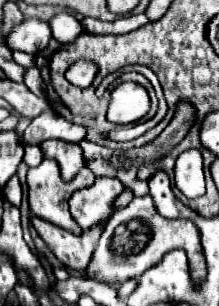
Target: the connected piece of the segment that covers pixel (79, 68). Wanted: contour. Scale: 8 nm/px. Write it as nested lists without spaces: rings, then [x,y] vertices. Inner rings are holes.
[[[78,60],[78,62],[74,62],[74,64],[68,68],[66,78],[68,78],[68,82],[72,82],[74,86],[88,88],[88,86],[92,86],[96,74],[98,74],[98,66],[96,66],[92,60]]]

